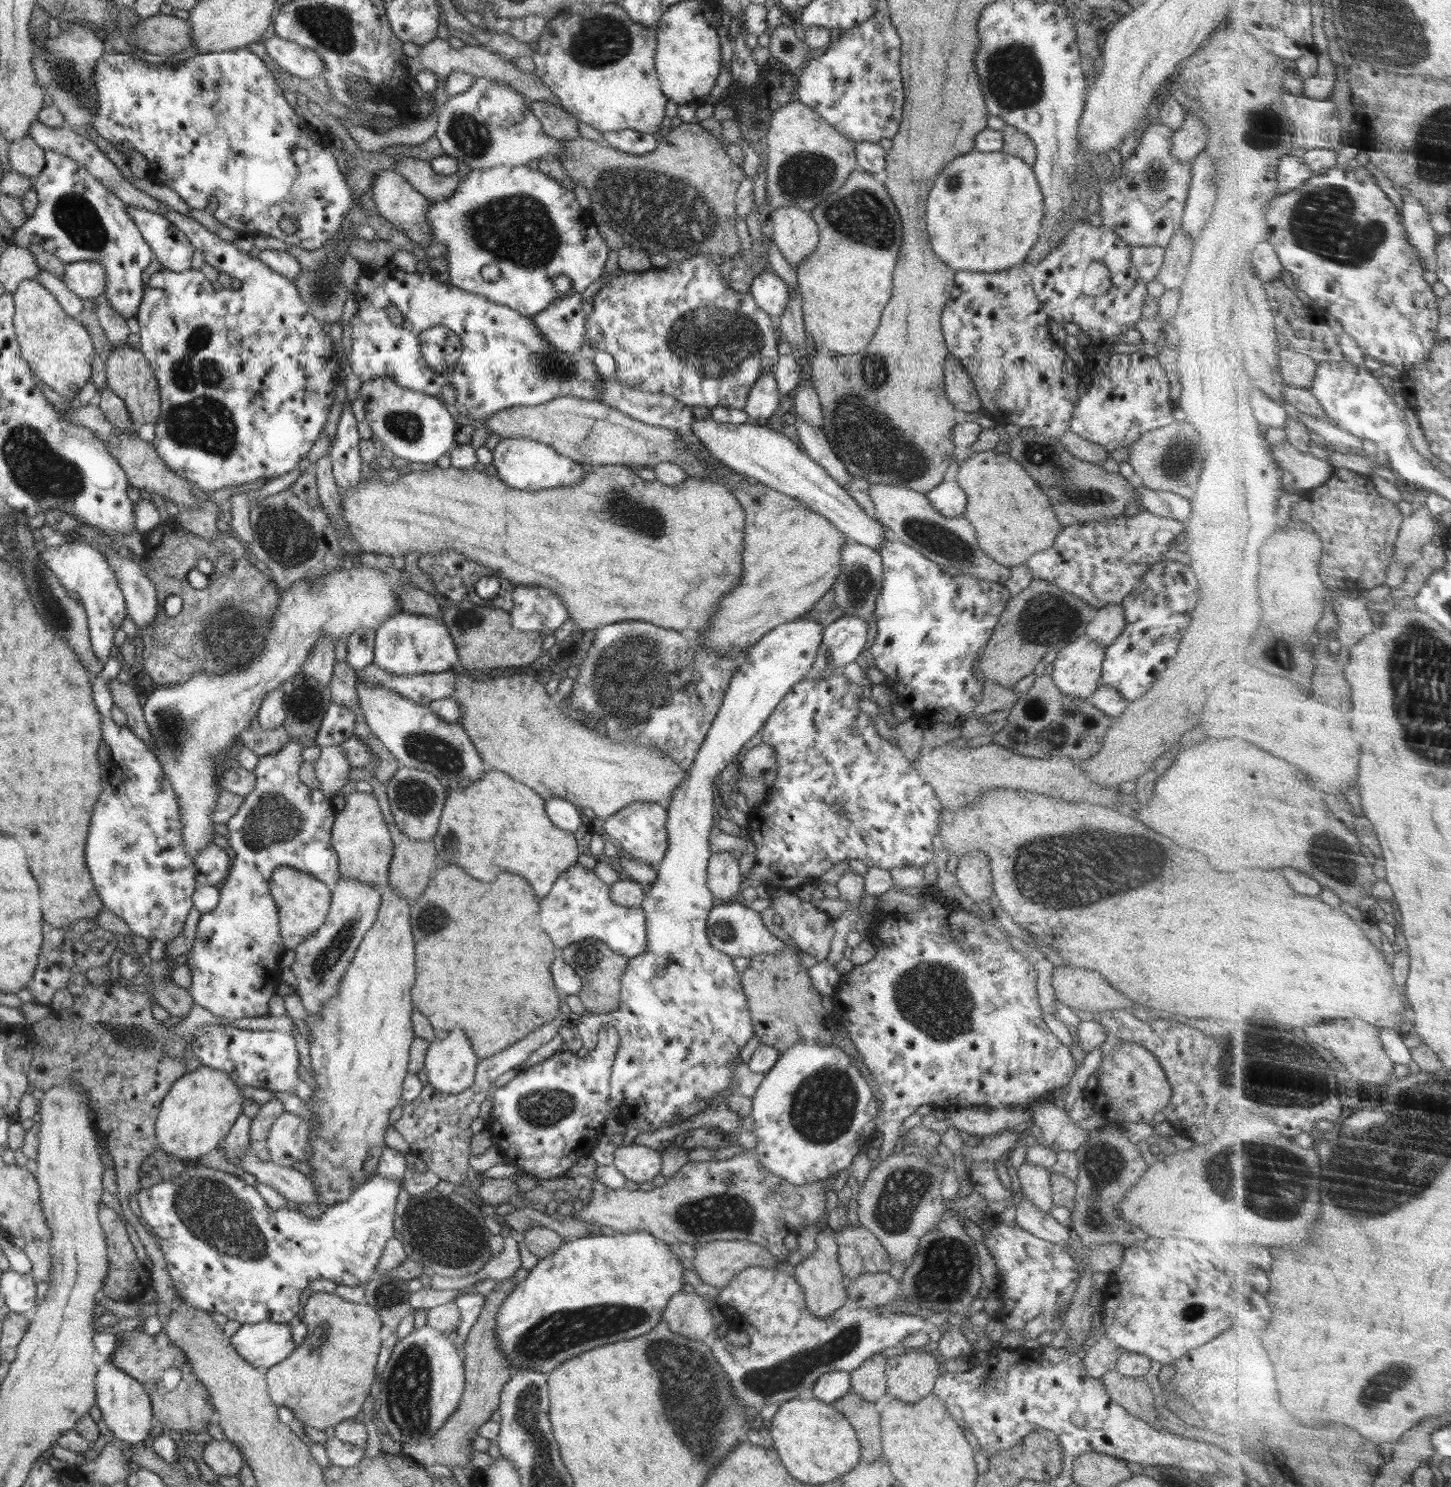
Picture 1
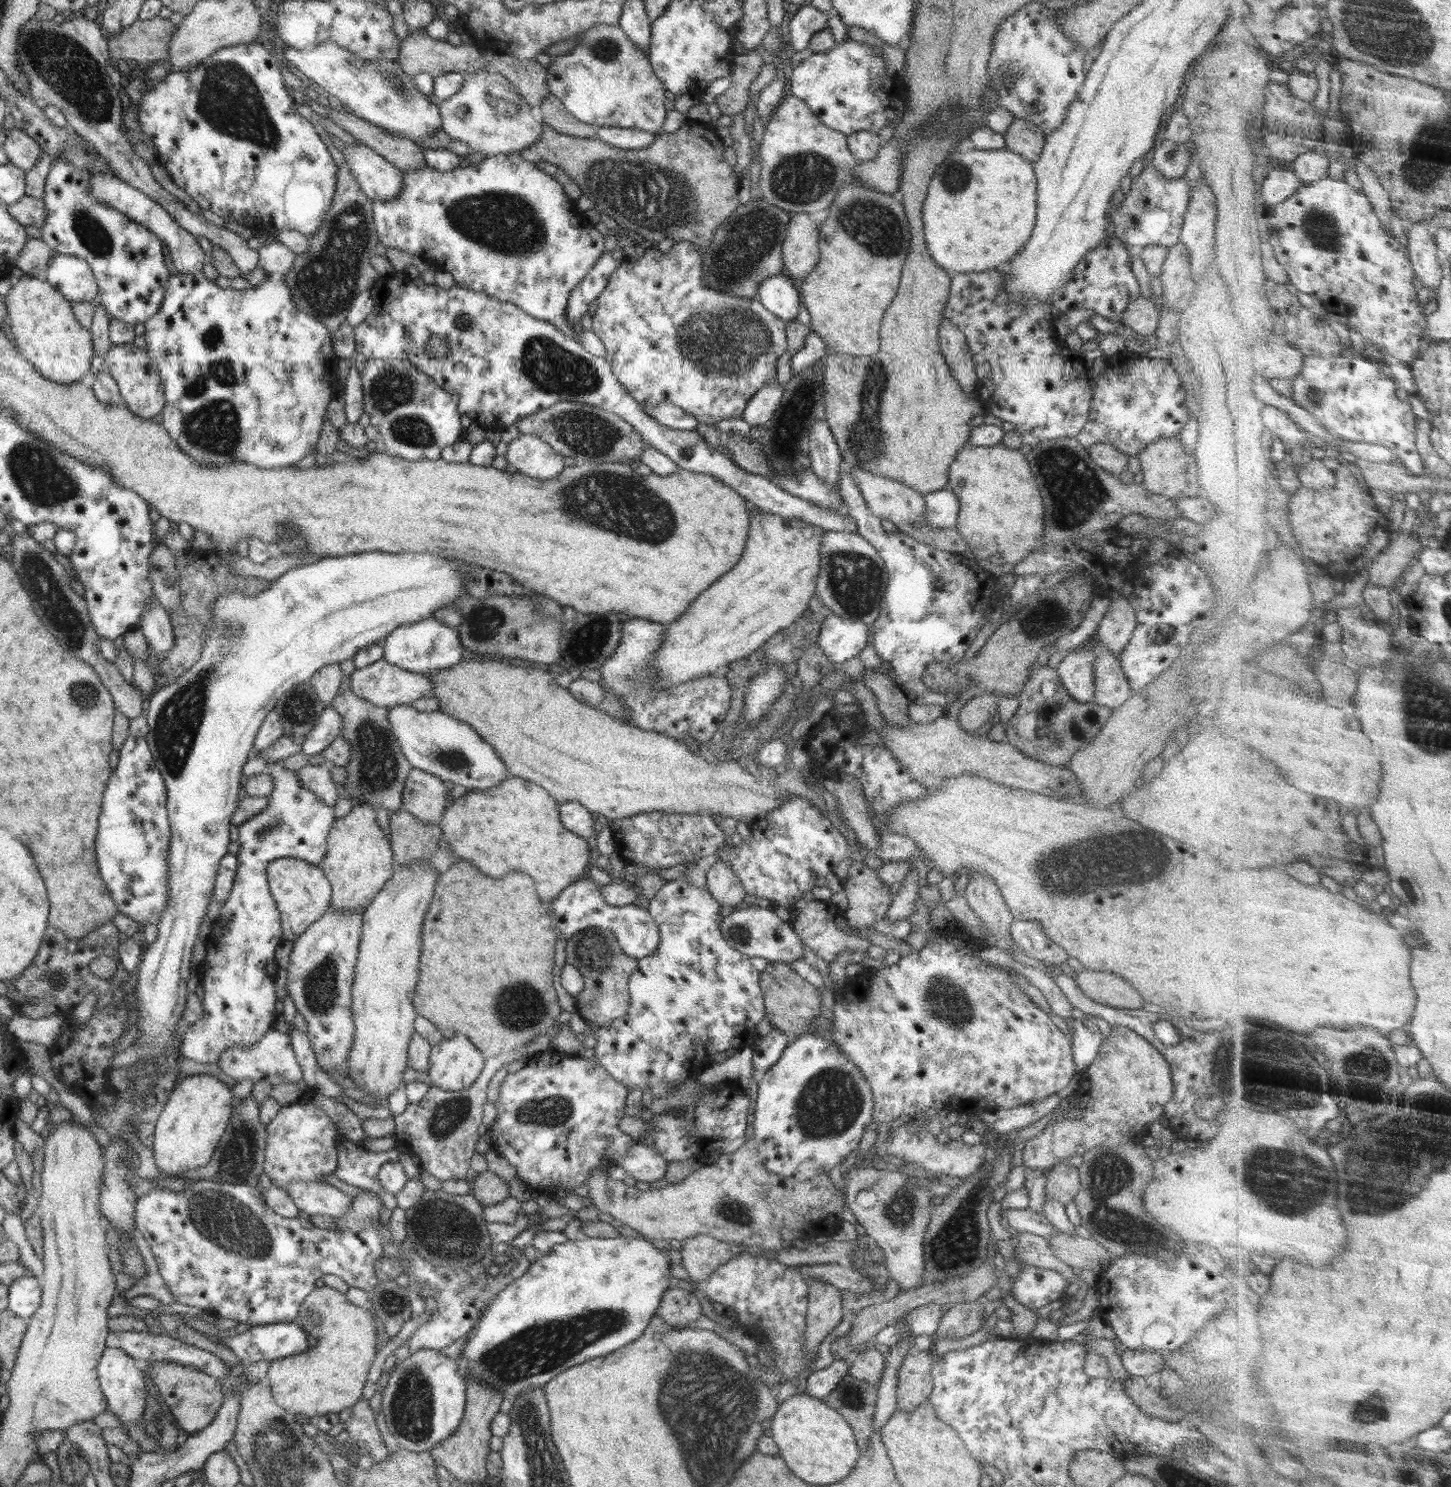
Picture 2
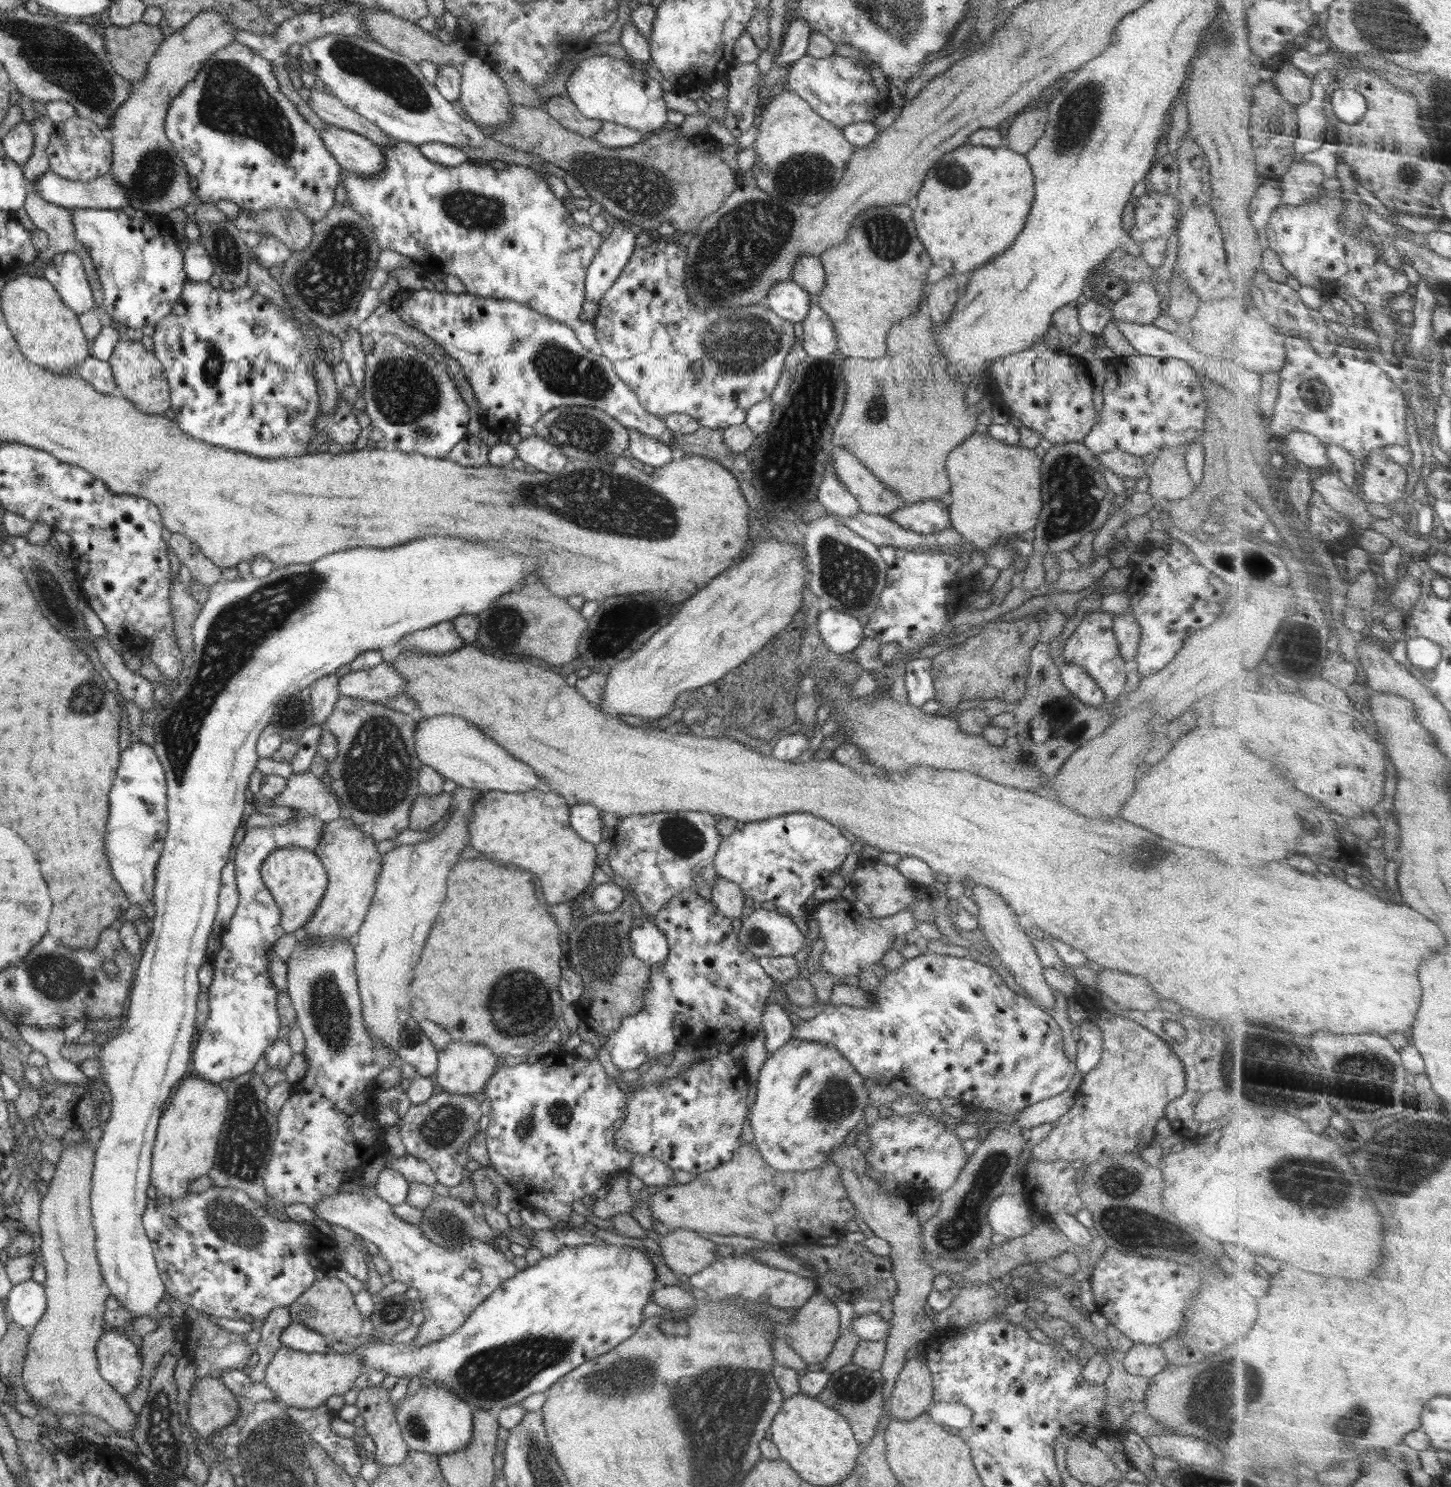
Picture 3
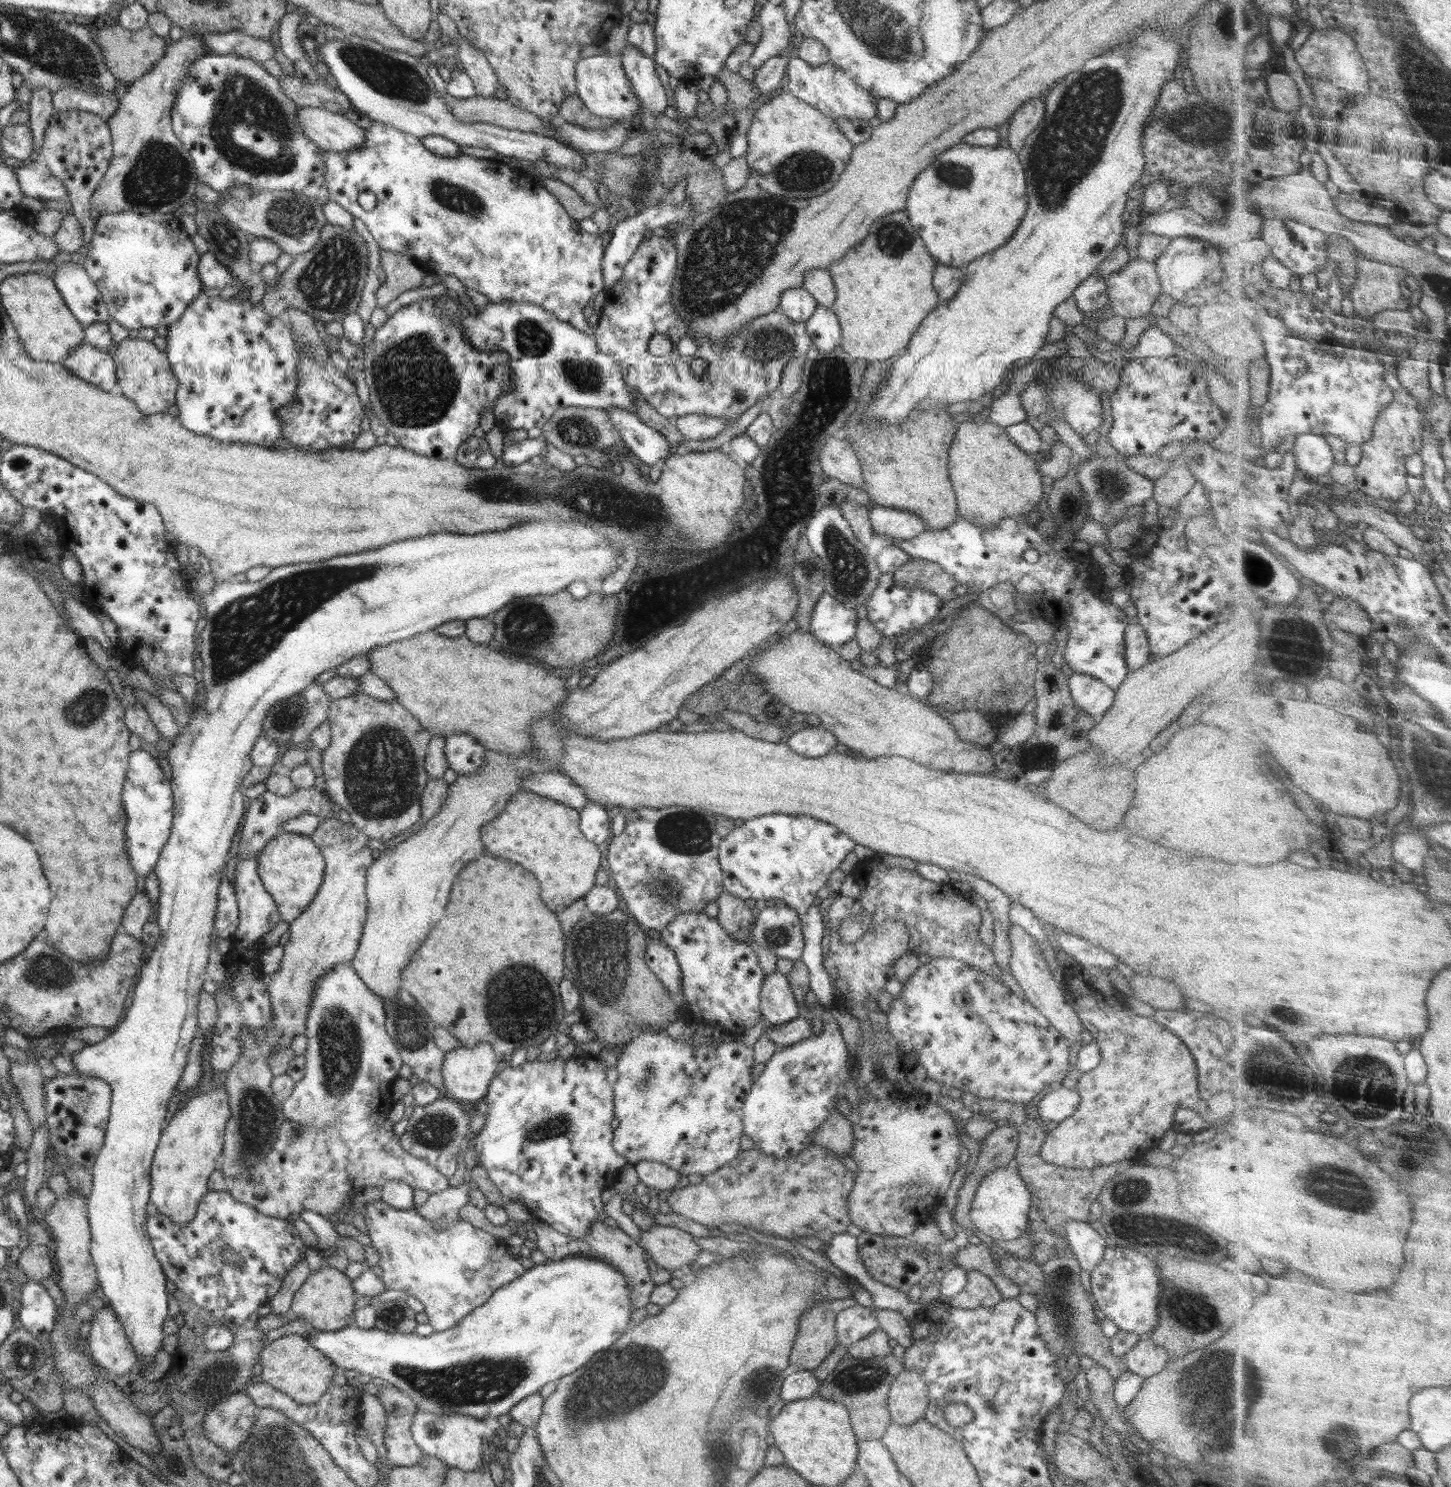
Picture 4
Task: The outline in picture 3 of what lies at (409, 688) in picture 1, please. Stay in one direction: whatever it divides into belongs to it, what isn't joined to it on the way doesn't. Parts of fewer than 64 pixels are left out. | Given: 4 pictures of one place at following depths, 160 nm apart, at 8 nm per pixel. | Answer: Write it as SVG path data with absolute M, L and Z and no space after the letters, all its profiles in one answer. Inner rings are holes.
M383 661L368 670L350 672L339 677L338 690L340 695L349 698L371 701L387 706L390 699L405 692L404 678Z

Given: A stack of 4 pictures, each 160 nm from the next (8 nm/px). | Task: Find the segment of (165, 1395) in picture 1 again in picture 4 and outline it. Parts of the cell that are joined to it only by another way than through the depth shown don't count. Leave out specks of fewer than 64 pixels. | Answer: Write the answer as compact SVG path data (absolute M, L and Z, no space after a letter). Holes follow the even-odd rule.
M242 1391L216 1402L203 1418L208 1440L229 1453L239 1452L256 1422L256 1407Z

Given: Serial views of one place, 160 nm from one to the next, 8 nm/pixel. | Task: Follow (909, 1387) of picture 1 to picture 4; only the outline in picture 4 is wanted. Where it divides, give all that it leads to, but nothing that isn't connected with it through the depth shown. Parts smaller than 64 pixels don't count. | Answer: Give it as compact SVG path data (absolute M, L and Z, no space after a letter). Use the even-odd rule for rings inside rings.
M904 1368L890 1383L887 1408L891 1422L908 1426L924 1418L930 1396L921 1372Z

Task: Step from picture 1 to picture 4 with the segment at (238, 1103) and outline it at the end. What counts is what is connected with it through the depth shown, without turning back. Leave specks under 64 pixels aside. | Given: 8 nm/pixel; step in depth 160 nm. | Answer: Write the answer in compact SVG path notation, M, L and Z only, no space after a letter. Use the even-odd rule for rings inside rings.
M222 1088L196 1093L194 1097L182 1103L175 1115L169 1116L160 1136L151 1168L151 1190L149 1203L153 1211L168 1217L178 1226L186 1226L192 1222L198 1204L208 1191L210 1175L216 1171L216 1160L223 1150L226 1123L230 1119L229 1096Z

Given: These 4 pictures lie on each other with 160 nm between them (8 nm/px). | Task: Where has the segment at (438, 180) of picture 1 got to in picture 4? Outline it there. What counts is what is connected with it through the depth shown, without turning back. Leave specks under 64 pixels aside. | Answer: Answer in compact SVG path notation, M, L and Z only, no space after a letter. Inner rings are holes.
M284 73L279 80L284 94L296 103L297 107L323 108L338 114L351 110L349 98L340 90L328 86L325 82L307 83L298 77Z

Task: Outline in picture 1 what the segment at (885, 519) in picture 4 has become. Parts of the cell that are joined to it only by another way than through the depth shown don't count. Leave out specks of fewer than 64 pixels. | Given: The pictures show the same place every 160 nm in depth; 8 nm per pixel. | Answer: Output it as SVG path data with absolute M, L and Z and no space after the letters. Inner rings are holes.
M942 482L925 495L942 516L957 519L965 513L967 496L956 482Z

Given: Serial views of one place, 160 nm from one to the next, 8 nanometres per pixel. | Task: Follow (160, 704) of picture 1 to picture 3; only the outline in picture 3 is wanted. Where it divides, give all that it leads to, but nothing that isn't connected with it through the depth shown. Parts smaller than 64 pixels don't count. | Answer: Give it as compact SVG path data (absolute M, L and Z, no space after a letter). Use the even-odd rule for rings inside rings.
M434 536L434 538L426 538L426 540L414 540L414 542L408 542L404 546L396 546L396 548L352 548L348 552L334 552L334 554L324 556L324 558L320 558L320 560L310 564L291 564L278 570L275 568L268 576L260 578L250 576L244 579L236 578L233 581L222 578L209 588L208 598L201 605L191 630L194 648L192 660L194 662L188 669L190 676L184 678L180 684L173 685L174 690L169 692L170 701L164 708L157 710L156 719L151 726L155 740L153 749L165 773L168 821L168 832L164 839L163 851L155 870L153 902L156 916L149 921L151 927L150 938L148 938L146 948L144 948L142 955L138 957L136 962L137 969L135 970L134 982L129 994L130 1006L128 1006L128 1014L123 1018L122 1028L118 1031L118 1034L110 1037L108 1041L102 1044L102 1050L97 1056L102 1062L102 1073L98 1080L103 1082L109 1099L102 1138L94 1152L94 1169L91 1181L90 1206L96 1235L96 1256L98 1256L100 1272L102 1272L111 1295L117 1298L121 1307L132 1312L132 1320L141 1316L154 1316L158 1303L164 1300L164 1295L167 1293L160 1278L160 1273L158 1273L158 1266L152 1253L151 1240L147 1237L142 1224L142 1217L149 1200L147 1192L151 1186L152 1152L156 1142L160 1116L162 1116L162 1111L166 1107L166 1100L168 1100L172 1088L176 1086L176 1082L181 1082L182 1078L185 1078L188 1071L188 1062L192 1058L192 1042L194 1042L197 1025L197 1000L201 993L198 969L209 958L206 953L206 948L208 948L206 942L208 936L214 930L213 925L217 914L219 886L221 885L221 870L229 861L228 854L230 854L232 844L234 844L232 840L234 840L240 820L244 816L246 790L248 790L250 776L256 770L259 757L256 747L260 733L266 725L271 723L275 708L284 696L290 696L303 688L309 687L316 680L324 678L324 676L335 674L341 666L350 665L354 659L366 651L380 651L386 646L400 642L404 636L408 636L411 632L427 629L444 621L451 621L456 616L477 615L485 608L490 608L503 594L517 590L516 586L520 588L528 585L530 580L536 582L538 580L536 578L537 572L542 563L538 554L534 554L534 550L530 552L530 556L524 556L524 560L522 560L522 556L514 556L512 552L508 554L508 550L502 552L502 550L486 548L482 544L474 544L474 542L466 542L466 540L458 540L458 538L450 538L450 536ZM195 667L198 667L198 678L192 672L192 668ZM134 1316L136 1317L134 1318Z

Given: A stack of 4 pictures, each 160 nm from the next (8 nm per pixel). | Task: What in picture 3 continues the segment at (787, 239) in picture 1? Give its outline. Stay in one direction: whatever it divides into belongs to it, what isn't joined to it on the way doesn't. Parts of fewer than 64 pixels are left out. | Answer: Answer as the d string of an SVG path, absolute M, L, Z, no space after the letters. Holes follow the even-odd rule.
M800 255L794 261L791 280L799 284L813 299L824 292L825 270L819 257Z

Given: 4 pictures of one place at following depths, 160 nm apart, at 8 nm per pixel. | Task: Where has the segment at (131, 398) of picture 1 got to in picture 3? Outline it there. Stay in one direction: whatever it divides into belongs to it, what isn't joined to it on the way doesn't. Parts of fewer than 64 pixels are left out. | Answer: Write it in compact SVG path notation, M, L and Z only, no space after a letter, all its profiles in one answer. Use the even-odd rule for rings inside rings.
M119 340L111 357L107 360L117 384L118 393L126 397L140 412L149 415L162 415L170 408L169 382L162 363L153 351L148 350L141 341Z

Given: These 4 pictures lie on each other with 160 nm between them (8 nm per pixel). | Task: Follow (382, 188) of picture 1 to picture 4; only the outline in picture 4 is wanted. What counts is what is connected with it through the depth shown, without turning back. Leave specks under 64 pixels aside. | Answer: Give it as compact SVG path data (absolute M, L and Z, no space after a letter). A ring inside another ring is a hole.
M299 107L298 120L301 131L320 150L346 152L360 148L365 141L365 131L342 114L323 108Z

